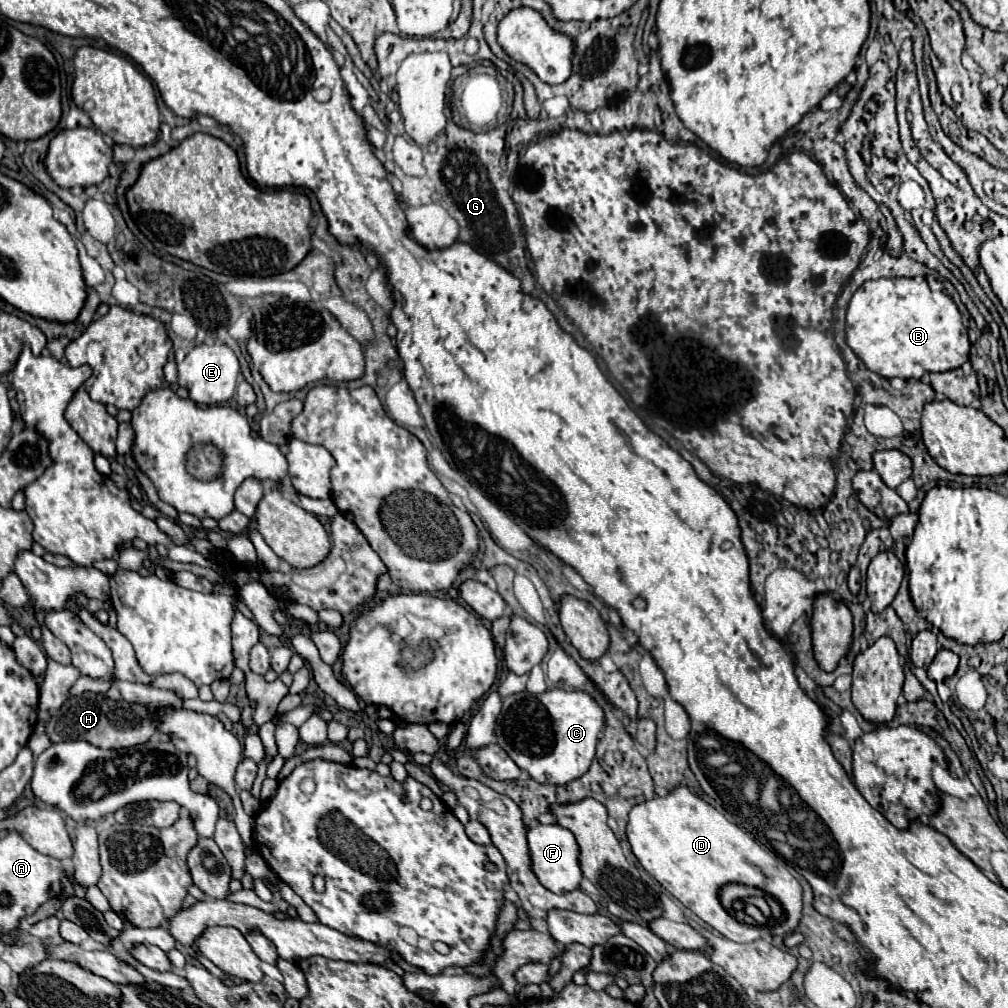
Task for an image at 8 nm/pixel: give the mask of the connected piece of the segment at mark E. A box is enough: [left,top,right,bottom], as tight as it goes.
[178,345,240,405]

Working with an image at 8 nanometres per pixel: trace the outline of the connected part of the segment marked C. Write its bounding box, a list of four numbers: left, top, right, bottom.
[496,689,604,785]

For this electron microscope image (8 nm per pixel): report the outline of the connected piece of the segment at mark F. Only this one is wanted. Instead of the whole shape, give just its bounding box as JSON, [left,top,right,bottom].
[528,825,582,893]

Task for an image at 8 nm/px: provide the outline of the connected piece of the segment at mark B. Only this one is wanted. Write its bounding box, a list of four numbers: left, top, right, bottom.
[846,279,970,379]

